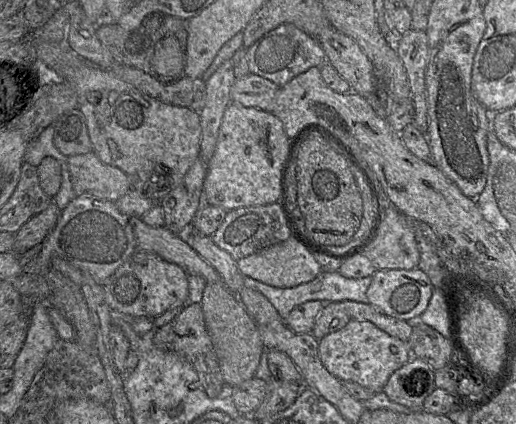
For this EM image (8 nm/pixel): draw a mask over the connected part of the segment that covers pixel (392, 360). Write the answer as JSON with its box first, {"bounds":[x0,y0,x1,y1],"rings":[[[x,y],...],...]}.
{"bounds":[319,320,412,391],"rings":[[[350,320],[342,329],[330,333],[319,340],[319,356],[324,367],[342,382],[352,381],[361,386],[374,391],[383,391],[383,387],[391,374],[407,363],[412,357],[412,351],[408,342],[404,342],[393,337],[385,331],[379,329],[369,321]]]}

